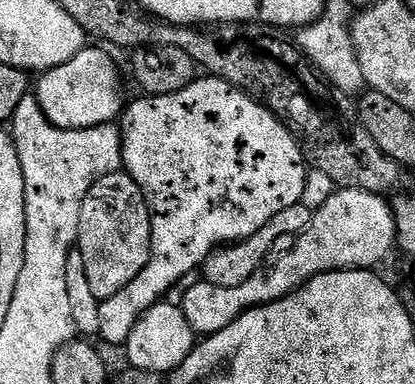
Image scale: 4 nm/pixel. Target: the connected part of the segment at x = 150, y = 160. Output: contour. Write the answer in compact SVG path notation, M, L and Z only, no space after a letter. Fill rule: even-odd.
M203 75L192 81L189 87L185 87L173 95L161 95L160 97L143 95L140 98L140 101L135 101L132 105L130 102L121 117L123 169L135 180L137 187L141 187L143 197L151 212L151 254L149 255L149 263L145 263L145 271L141 271L141 275L137 275L137 279L133 279L133 283L129 283L129 287L121 287L121 291L117 291L117 295L99 303L99 318L101 319L99 337L102 340L107 340L109 344L119 345L119 347L126 346L129 335L140 315L149 311L154 305L160 304L166 298L163 296L182 277L189 276L194 269L196 272L206 261L208 255L220 247L245 240L249 235L261 231L261 227L265 227L265 223L269 223L269 219L273 219L273 215L285 211L285 207L300 204L304 200L303 192L307 189L307 173L309 174L309 166L303 159L303 152L300 151L299 144L295 142L291 132L281 124L274 112L259 104L255 98L248 97L246 93L233 88L229 83L225 83L220 77Z

